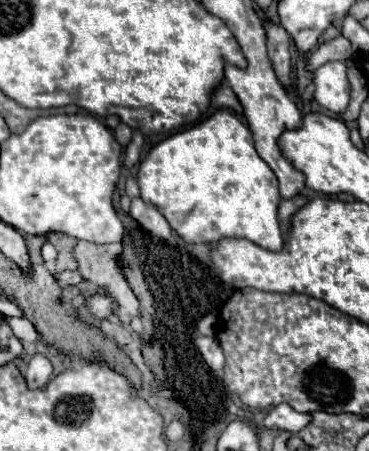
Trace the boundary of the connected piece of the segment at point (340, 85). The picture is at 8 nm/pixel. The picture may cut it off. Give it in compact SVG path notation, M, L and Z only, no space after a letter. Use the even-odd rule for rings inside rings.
M329 61L315 71L315 101L333 111L341 113L349 105L351 85L347 81L347 67L339 61Z

